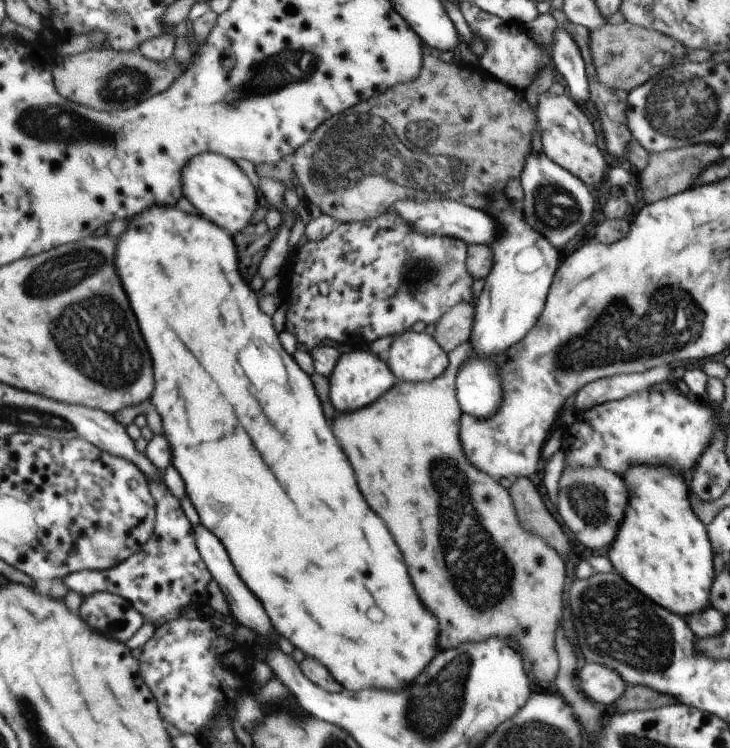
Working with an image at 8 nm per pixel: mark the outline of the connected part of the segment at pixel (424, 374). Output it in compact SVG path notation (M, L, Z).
M407 329L393 337L385 362L396 376L397 382L429 382L437 379L449 366L449 355L432 335Z

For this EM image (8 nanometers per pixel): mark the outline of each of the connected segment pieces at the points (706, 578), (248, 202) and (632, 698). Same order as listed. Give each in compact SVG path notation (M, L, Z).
M645 464L631 466L619 476L627 484L629 500L627 516L622 516L623 524L618 524L619 536L614 536L615 544L605 549L614 571L680 617L703 610L709 606L713 554L705 528L689 508L683 478L665 466Z
M211 151L198 154L182 170L184 196L199 214L231 234L245 232L255 212L255 186L232 158Z
M630 685L624 689L624 694L617 700L621 702L619 710L651 710L677 702L671 695L657 692L648 686Z

